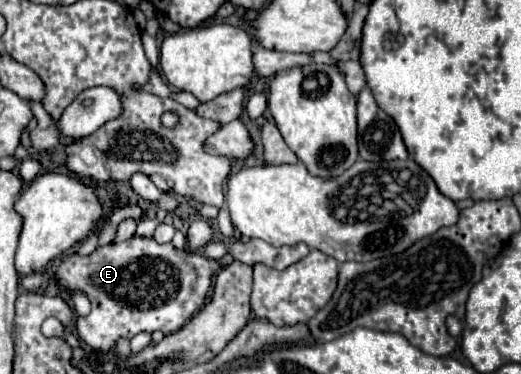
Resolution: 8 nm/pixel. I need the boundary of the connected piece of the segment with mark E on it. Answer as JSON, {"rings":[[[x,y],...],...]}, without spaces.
{"rings":[[[131,236],[125,242],[99,246],[93,254],[85,258],[71,252],[53,272],[53,280],[69,294],[81,290],[89,298],[91,312],[89,316],[77,316],[75,332],[81,342],[103,352],[109,352],[119,336],[131,340],[139,332],[155,330],[161,330],[163,334],[173,334],[191,320],[191,314],[195,314],[199,306],[205,304],[203,294],[195,294],[195,272],[191,266],[187,266],[187,262],[183,262],[183,254],[179,254],[173,244],[157,244],[153,238],[145,236]]]}

